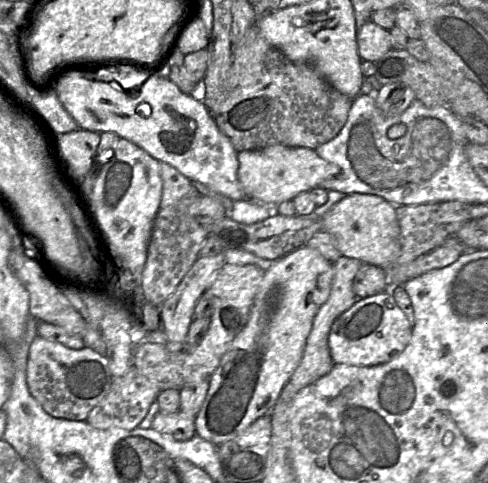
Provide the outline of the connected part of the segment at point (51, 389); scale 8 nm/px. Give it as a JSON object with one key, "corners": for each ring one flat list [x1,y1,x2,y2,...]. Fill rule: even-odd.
{"corners":[[37,335,28,351,26,381,31,395,48,414,83,421,108,393,112,375,105,354,89,347,74,350]]}

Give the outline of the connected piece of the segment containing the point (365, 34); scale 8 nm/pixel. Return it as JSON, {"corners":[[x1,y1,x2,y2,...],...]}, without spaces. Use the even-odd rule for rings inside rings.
{"corners":[[372,20,357,30,356,40,360,58,374,63,393,48,389,30,378,26]]}

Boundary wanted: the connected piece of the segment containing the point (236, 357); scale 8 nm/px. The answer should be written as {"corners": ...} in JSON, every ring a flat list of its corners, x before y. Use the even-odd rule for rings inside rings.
{"corners":[[307,245,265,271,246,326,209,379,206,398,195,417,198,436,217,446,237,437,259,417,269,415,302,359,314,317,329,298,332,282,333,263]]}

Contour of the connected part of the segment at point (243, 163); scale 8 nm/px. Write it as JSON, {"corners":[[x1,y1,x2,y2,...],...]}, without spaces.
{"corners":[[274,144,263,149,238,153,237,177,250,200,264,204,278,204,292,200,298,194,319,187,324,180,340,172,337,165,318,156,314,149]]}

